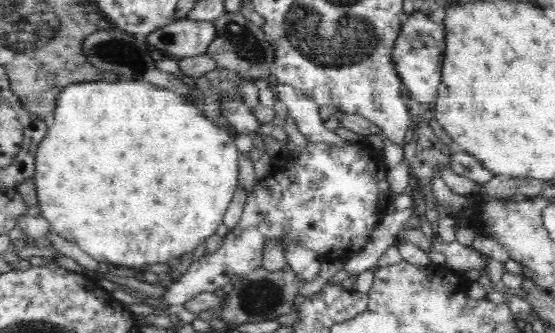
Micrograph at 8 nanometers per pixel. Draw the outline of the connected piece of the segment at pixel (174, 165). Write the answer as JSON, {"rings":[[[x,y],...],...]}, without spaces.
{"rings":[[[92,81],[92,83],[76,83],[64,87],[64,93],[59,93],[53,111],[54,122],[48,129],[46,137],[38,146],[35,157],[35,172],[33,178],[36,184],[37,205],[41,215],[50,222],[51,228],[60,237],[68,241],[76,241],[76,245],[96,259],[96,261],[110,261],[124,267],[140,267],[152,263],[164,263],[172,257],[180,257],[192,252],[202,241],[214,235],[218,225],[222,225],[222,217],[228,209],[237,189],[238,166],[241,153],[236,146],[235,137],[229,135],[207,116],[200,113],[198,102],[188,102],[180,94],[168,91],[166,88],[156,87],[147,81]]]}

